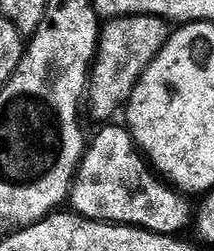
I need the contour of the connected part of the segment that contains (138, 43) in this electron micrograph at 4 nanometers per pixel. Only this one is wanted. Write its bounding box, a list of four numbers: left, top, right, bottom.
[88,16,168,122]

